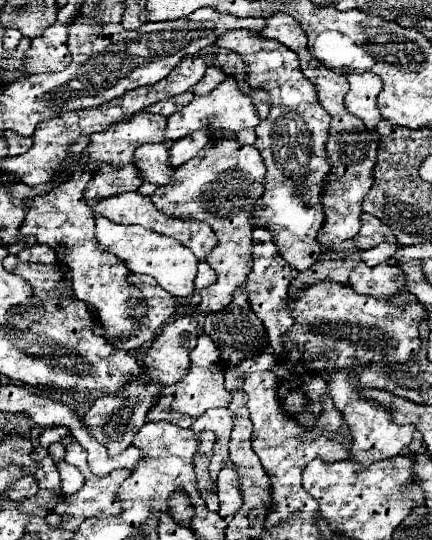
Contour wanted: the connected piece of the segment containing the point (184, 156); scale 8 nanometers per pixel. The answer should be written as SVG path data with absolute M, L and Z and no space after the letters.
M195 131L193 135L175 141L169 149L169 165L175 169L175 167L183 165L185 161L193 159L197 155L197 151L207 145L207 141L209 141L209 133L205 133L205 131Z

